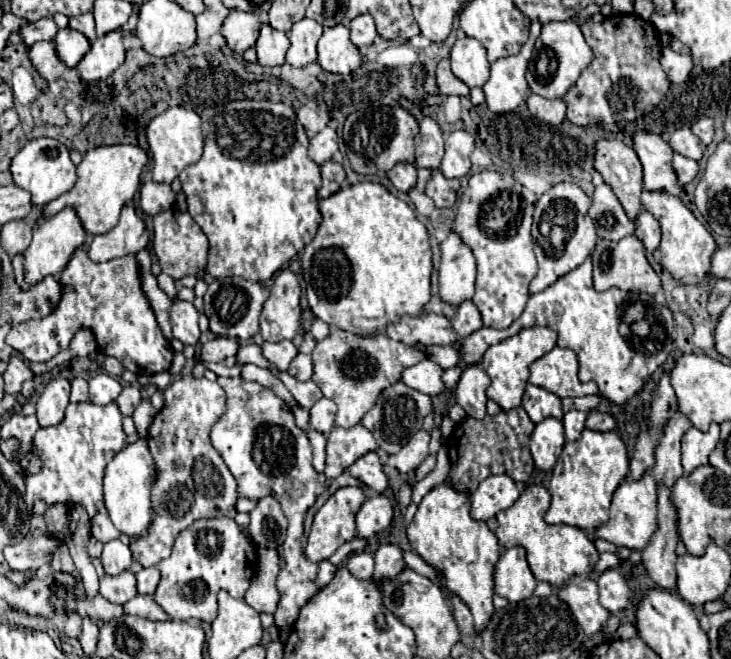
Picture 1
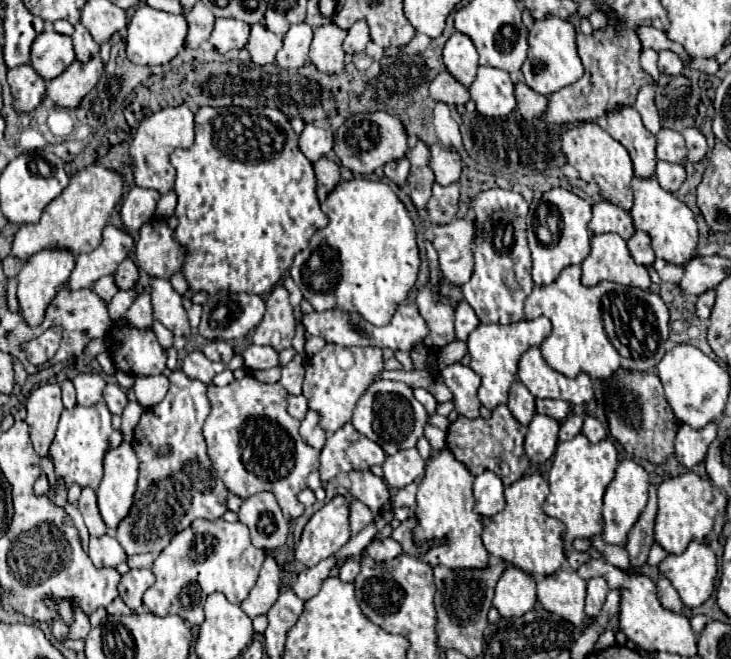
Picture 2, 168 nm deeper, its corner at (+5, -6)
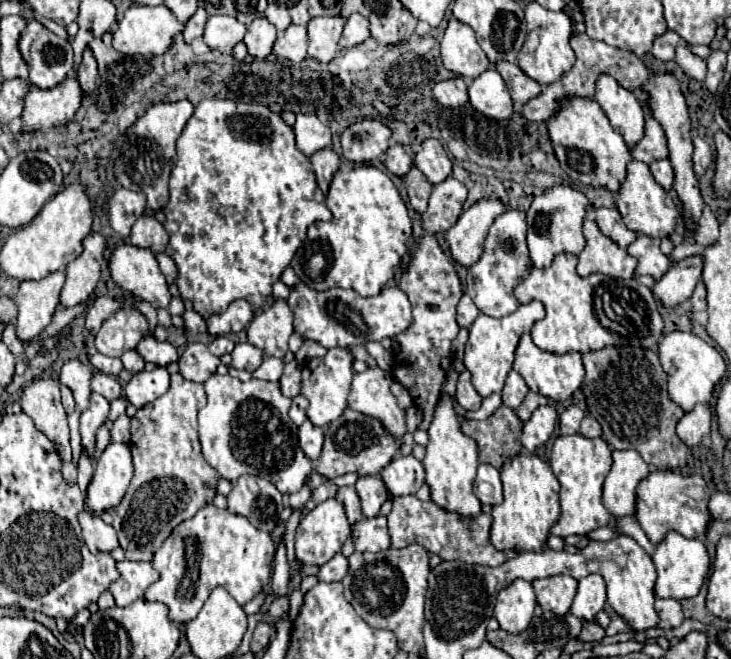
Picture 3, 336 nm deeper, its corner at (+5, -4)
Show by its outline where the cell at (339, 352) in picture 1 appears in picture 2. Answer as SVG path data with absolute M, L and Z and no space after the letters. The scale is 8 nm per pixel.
M327 344L321 352L317 352L305 372L305 382L303 382L303 396L309 402L309 408L321 414L319 426L325 432L335 432L339 430L345 422L351 420L355 402L361 398L361 394L367 390L367 386L377 380L377 376L383 372L383 352L373 346L337 346L337 344Z

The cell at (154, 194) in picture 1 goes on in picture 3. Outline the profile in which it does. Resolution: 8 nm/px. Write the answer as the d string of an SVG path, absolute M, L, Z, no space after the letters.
M117 188L109 202L111 228L121 238L129 238L131 226L145 214L145 204L147 204L147 198L143 192Z

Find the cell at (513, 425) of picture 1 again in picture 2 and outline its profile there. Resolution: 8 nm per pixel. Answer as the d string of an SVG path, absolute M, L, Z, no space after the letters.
M501 404L493 410L493 416L489 420L469 420L465 416L459 416L447 430L447 446L457 456L457 460L461 460L471 470L473 476L481 474L483 470L491 470L503 480L505 486L509 486L515 480L519 480L529 468L529 458L523 450L525 434L527 428L511 416L505 404Z

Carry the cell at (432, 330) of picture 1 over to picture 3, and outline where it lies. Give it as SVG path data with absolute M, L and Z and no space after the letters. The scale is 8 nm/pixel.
M299 284L291 290L287 302L295 314L295 332L305 340L317 340L325 348L365 346L373 340L381 342L383 338L395 338L413 324L411 302L397 286L389 286L383 290L383 294L373 298L359 298L359 294L355 294L353 290L335 288L319 294L317 290Z

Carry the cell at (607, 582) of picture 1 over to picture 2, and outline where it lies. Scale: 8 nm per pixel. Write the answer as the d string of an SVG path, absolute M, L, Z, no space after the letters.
M599 576L599 578L591 578L587 582L587 598L585 598L585 612L589 618L595 618L605 602L605 596L607 596L609 588L607 588L607 582Z

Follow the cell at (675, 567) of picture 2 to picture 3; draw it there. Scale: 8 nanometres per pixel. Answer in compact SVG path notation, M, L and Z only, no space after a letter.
M669 532L667 538L657 544L657 550L653 554L653 564L657 568L657 584L655 594L659 598L673 598L673 600L685 600L695 598L705 582L705 576L711 566L709 552L705 544L697 538L685 538L679 532Z

